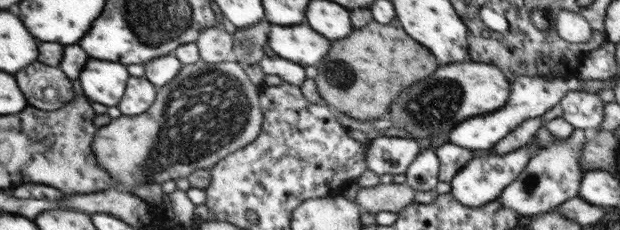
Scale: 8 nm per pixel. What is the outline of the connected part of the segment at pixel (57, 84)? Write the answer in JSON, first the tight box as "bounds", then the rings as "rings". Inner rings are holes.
{"bounds":[17,63,75,111],"rings":[[[31,63],[21,69],[17,75],[17,83],[25,95],[25,99],[43,111],[55,111],[69,104],[75,97],[71,81],[57,67],[49,67],[43,63]],[[33,89],[45,89],[45,99],[35,97]]]}

